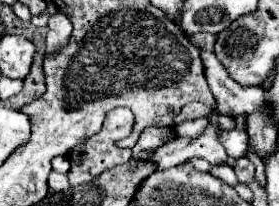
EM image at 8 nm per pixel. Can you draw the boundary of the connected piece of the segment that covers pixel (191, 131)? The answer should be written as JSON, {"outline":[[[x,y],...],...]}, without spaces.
{"outline":[[[200,117],[192,121],[186,121],[175,127],[177,136],[195,138],[199,136],[208,124],[207,117]]]}

